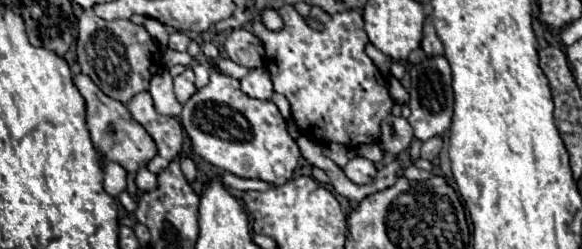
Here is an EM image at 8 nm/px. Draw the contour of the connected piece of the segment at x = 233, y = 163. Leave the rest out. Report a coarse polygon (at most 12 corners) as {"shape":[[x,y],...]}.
{"shape":[[219,71],[183,105],[199,157],[285,185],[301,157],[275,103]]}

